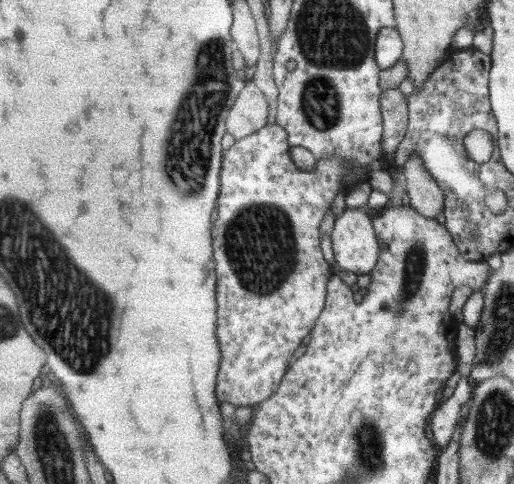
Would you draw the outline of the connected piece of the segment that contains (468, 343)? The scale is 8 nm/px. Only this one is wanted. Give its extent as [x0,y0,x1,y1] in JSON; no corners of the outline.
[441,323,475,401]

